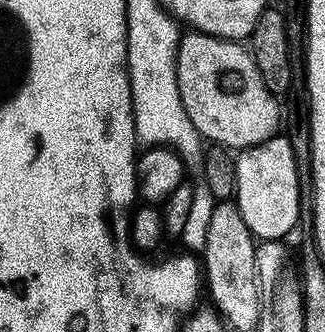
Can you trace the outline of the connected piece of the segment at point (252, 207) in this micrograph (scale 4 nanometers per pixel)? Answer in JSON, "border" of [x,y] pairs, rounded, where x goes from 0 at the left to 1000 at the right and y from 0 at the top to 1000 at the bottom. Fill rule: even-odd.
{"border":[[[846,404],[782,446],[757,446],[726,473],[729,548],[723,605],[735,645],[769,687],[769,705],[794,726],[880,720],[877,708],[914,675],[926,651],[926,530],[914,521],[920,485],[908,476],[886,407]]]}

